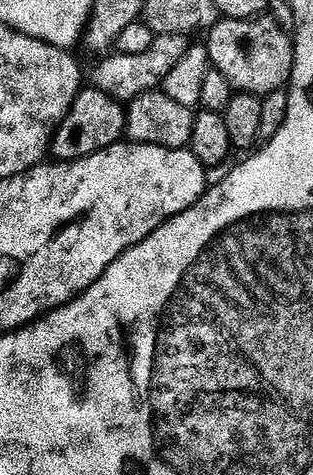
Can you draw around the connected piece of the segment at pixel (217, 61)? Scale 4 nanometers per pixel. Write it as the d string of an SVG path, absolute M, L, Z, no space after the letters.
M269 17L226 19L212 26L206 35L211 66L220 70L225 84L233 83L237 92L248 97L263 97L287 88L294 65L294 39Z

